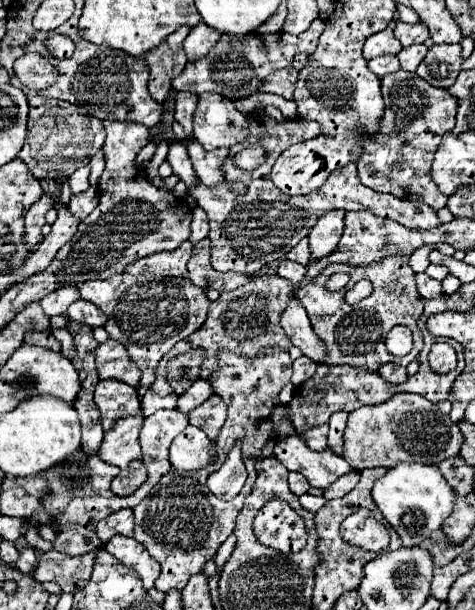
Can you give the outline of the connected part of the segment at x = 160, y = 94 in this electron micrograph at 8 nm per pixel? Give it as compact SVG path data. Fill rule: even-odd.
M180 27L172 35L168 35L162 45L150 49L146 53L146 61L150 67L150 81L148 91L154 101L162 103L172 89L172 79L180 75L186 67L186 53L182 49L182 41L186 39L190 27Z

